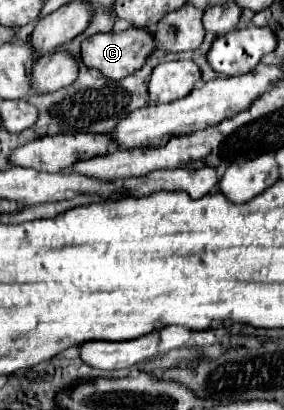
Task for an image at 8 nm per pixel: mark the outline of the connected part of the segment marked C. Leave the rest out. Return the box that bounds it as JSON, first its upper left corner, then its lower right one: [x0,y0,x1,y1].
[80,29,154,79]

